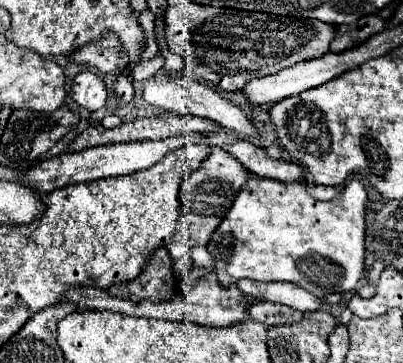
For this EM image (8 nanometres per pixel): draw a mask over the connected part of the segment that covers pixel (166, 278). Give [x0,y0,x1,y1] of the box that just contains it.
[110,248,174,304]

